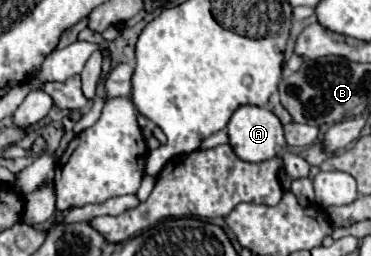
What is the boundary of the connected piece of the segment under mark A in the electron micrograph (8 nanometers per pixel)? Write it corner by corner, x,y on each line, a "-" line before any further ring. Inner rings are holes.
240,106
228,122
228,136
236,156
246,162
264,162
286,150
280,120
260,106

